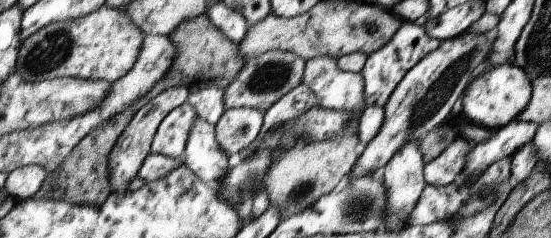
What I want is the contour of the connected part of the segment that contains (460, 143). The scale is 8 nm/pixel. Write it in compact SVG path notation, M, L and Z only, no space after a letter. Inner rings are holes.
M459 134L435 160L424 164L423 174L426 184L447 186L456 181L463 172L465 156L475 148L475 145Z

